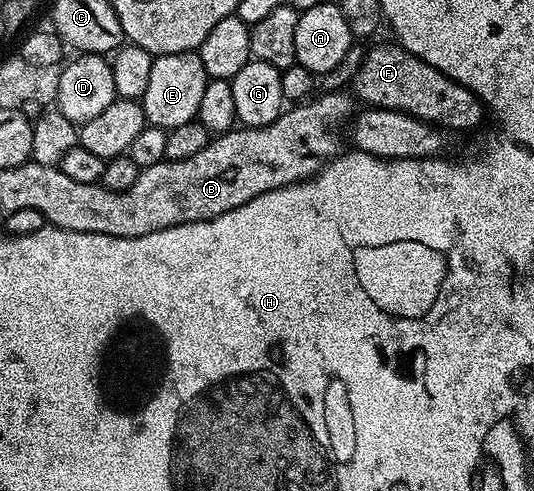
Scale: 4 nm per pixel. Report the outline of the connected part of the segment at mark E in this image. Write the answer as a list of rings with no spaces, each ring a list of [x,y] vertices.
[[[186,50],[153,57],[153,68],[149,71],[149,84],[145,87],[141,99],[147,125],[171,131],[179,125],[196,121],[201,108],[201,95],[205,93],[208,81],[205,64],[201,64],[198,53]]]

